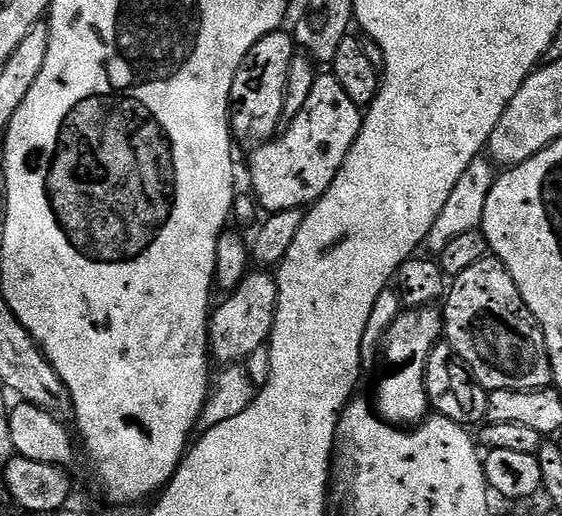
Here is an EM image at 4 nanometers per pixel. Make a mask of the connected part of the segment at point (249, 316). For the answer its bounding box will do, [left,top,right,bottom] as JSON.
[208,272,278,364]

